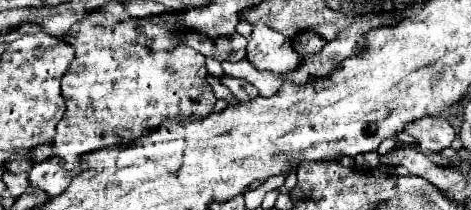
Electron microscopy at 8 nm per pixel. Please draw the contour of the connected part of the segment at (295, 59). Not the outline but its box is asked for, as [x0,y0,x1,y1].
[246,24,302,74]

